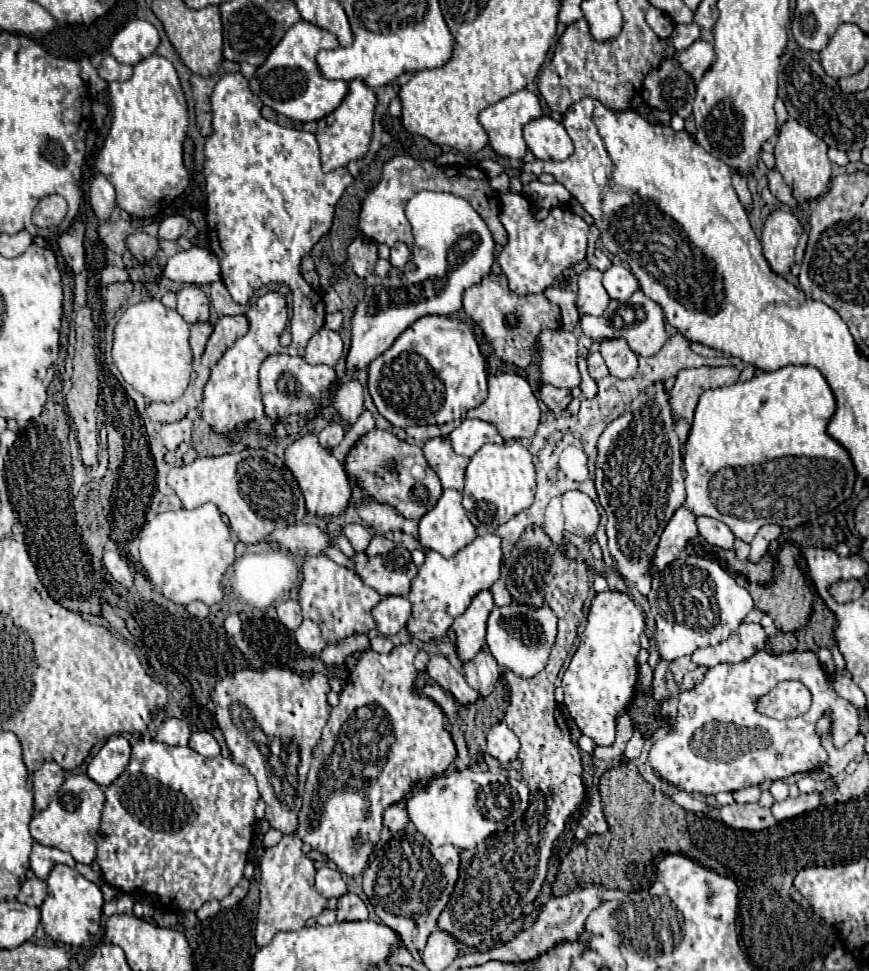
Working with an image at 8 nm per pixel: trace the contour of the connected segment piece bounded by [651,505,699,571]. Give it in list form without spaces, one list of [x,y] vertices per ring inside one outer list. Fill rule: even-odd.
[[[681,505],[661,535],[659,547],[655,551],[655,559],[651,563],[653,571],[661,571],[669,563],[673,563],[677,557],[681,557],[687,541],[697,537],[697,533],[699,533],[697,531],[697,515],[689,513],[689,509],[685,509],[685,505]]]

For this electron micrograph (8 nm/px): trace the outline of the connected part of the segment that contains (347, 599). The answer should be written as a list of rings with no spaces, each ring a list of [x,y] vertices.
[[[317,555],[317,557],[303,557],[301,575],[303,581],[299,587],[297,601],[303,609],[303,617],[319,623],[321,633],[329,643],[375,629],[371,609],[381,601],[381,595],[375,589],[367,587],[351,569],[341,567],[323,555]]]

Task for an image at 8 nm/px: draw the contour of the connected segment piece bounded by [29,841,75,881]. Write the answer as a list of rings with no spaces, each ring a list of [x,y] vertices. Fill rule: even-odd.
[[[33,843],[33,851],[31,851],[31,857],[29,857],[29,867],[31,871],[39,877],[39,879],[47,879],[49,871],[53,865],[57,863],[65,863],[69,867],[75,867],[75,859],[65,853],[65,851],[59,851],[55,847],[47,847],[47,845],[41,845],[41,843]]]

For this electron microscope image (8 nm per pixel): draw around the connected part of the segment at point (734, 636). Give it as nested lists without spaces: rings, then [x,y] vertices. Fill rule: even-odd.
[[[741,623],[739,631],[731,633],[727,641],[721,641],[715,647],[697,649],[697,653],[691,655],[691,661],[695,665],[703,663],[703,667],[715,667],[717,663],[739,663],[761,651],[765,647],[765,641],[767,635],[761,625]]]

